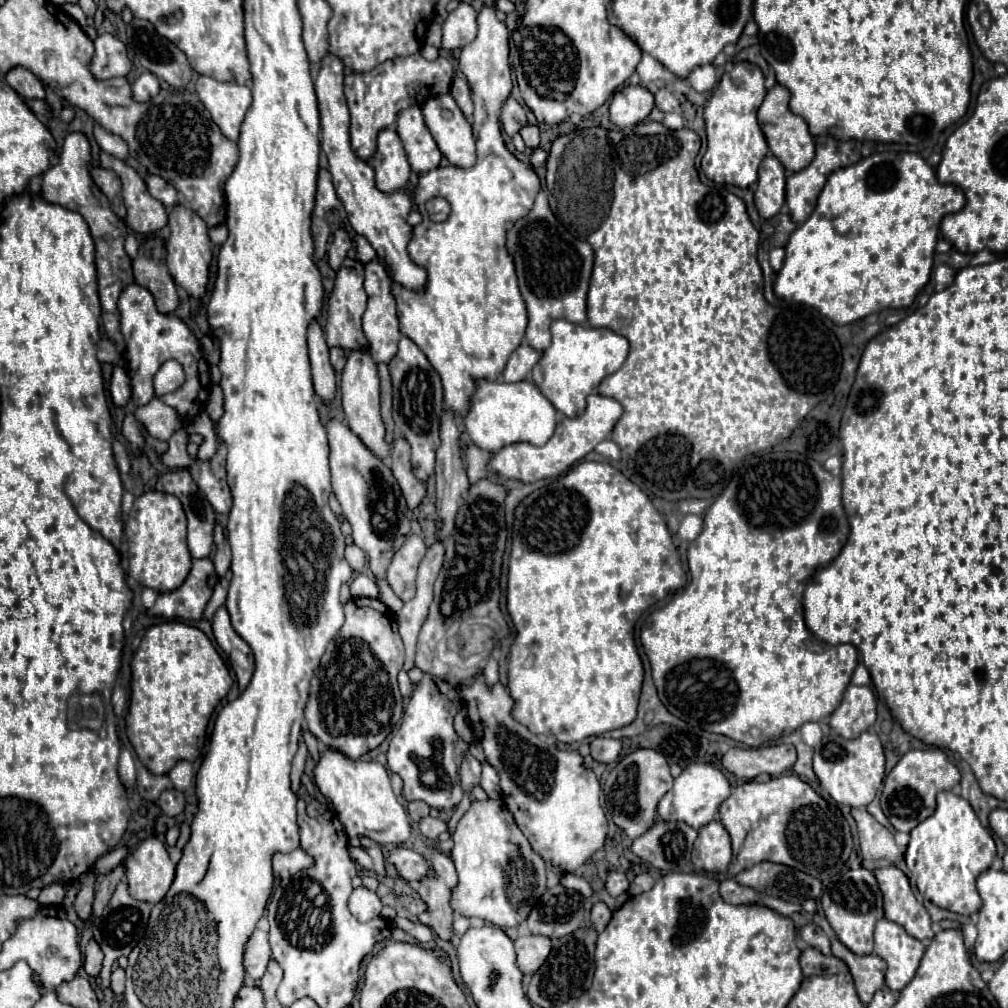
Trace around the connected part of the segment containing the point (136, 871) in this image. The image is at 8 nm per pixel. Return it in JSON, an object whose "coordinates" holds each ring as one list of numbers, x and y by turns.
{"coordinates":[[148,837,126,859,126,877,132,897,146,903,158,903,170,889,176,875,176,865,170,861,166,845]]}

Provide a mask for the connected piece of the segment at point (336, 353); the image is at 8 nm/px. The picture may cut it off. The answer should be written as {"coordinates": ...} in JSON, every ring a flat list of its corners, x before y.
{"coordinates":[[332,347,332,349,330,349,330,361,332,361,334,371,336,371,336,373,342,373,342,369,344,369,344,365,346,365,346,353,344,353,342,349]]}

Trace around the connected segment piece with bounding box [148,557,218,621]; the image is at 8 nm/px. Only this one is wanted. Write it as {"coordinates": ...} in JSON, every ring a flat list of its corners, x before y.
{"coordinates":[[208,557,192,559,188,579,178,589,162,593,148,613,166,619,186,619,186,621,202,619,206,603,212,595,208,579,218,579,214,563]]}

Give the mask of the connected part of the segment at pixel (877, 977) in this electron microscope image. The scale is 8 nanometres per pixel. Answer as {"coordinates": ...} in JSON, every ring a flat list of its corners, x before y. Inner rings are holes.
{"coordinates":[[816,913,813,916,813,922,824,929,824,933,830,937,832,941,832,953,842,959,850,973,852,973,852,979,854,979,854,985,856,985,856,991,858,991,858,997,864,1005,868,1005,874,997,874,993,878,989,884,987,884,973,886,973,886,961,878,955,854,955,852,951,848,951,836,937,834,937,834,931,832,927,828,925,826,917]]}

